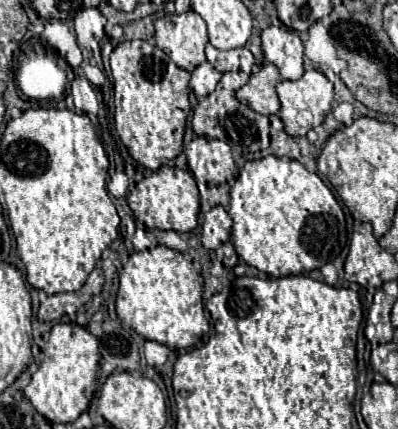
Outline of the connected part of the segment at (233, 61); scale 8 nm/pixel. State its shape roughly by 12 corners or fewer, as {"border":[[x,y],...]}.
{"border":[[206,46],[206,60],[218,72],[250,74],[254,56],[248,48],[216,50]]}

